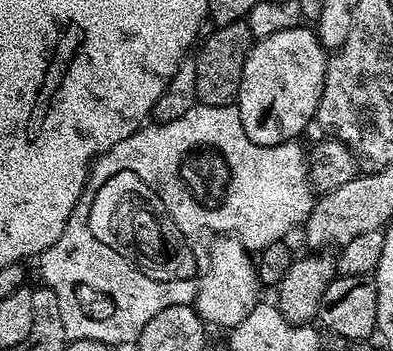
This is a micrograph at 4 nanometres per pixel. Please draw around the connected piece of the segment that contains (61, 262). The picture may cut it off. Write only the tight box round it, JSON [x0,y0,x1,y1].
[38,102,314,320]

